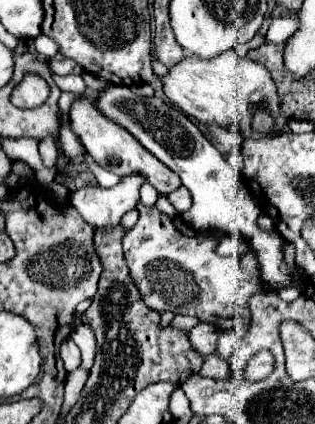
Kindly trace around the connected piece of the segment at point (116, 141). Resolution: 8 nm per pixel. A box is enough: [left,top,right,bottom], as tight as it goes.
[70,93,180,193]

